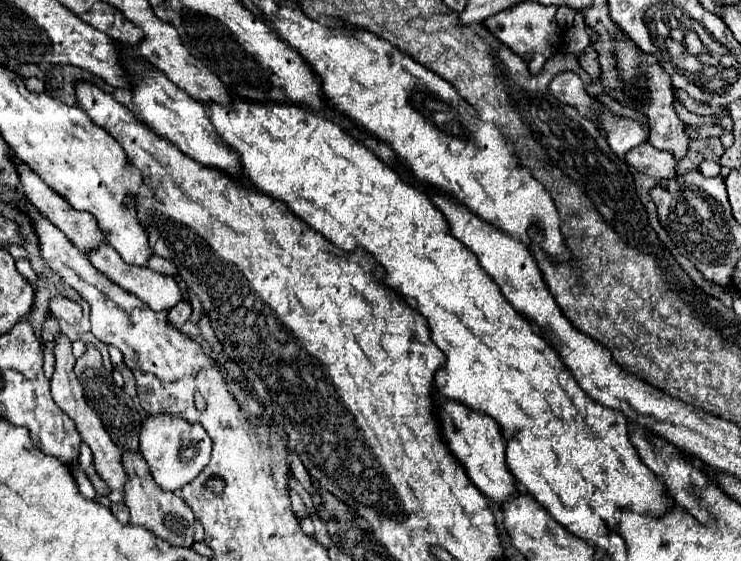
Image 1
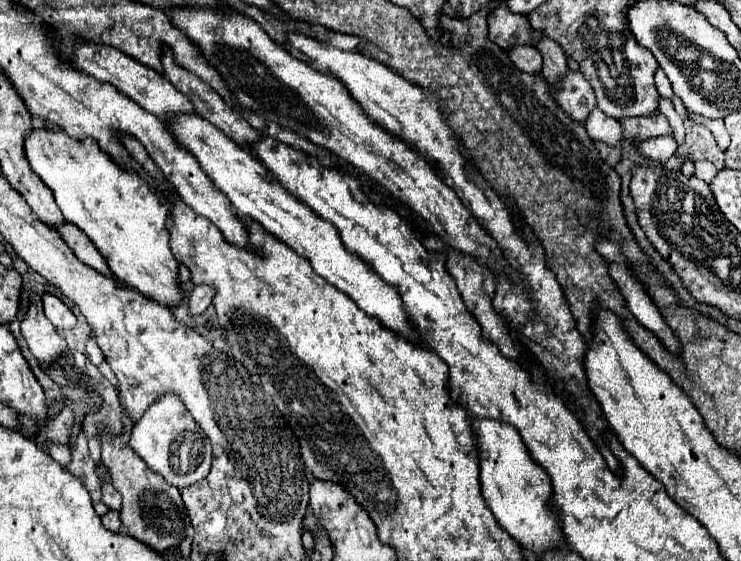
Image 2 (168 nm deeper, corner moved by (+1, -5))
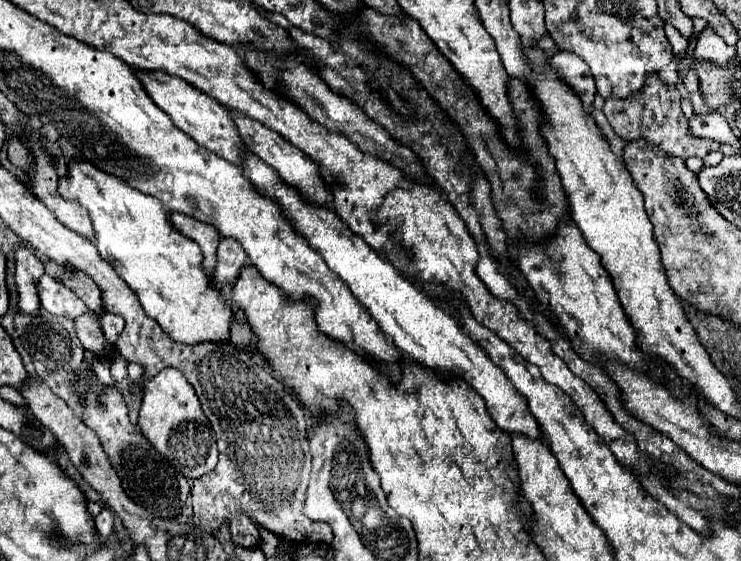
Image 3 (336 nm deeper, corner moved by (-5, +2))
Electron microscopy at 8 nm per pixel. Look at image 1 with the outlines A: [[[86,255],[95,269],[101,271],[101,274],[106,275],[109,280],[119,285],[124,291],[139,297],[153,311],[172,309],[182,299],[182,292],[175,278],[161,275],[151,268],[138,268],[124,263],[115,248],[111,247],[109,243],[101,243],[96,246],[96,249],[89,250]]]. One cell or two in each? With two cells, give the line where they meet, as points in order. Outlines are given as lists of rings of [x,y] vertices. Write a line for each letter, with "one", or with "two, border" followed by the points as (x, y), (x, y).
A: one

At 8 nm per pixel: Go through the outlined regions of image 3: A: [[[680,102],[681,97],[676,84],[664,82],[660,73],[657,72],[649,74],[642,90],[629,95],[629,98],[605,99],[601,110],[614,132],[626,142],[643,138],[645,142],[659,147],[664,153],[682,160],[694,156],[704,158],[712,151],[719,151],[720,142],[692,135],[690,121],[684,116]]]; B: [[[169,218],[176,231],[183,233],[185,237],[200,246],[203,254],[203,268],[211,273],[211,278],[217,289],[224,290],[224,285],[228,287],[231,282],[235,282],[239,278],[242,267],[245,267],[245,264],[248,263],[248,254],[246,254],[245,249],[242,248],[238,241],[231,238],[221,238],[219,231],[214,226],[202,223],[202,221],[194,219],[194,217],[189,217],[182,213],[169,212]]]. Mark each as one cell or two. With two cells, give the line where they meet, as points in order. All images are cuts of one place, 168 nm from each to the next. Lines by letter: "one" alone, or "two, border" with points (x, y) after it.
A: one
B: two, border (221, 238), (218, 241), (216, 264), (212, 273)

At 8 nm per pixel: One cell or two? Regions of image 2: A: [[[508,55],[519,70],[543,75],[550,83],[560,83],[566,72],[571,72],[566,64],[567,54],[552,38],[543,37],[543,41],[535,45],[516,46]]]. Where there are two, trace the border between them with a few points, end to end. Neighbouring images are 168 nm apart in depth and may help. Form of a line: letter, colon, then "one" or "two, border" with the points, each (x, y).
A: two, border (535, 45), (543, 60), (540, 70), (541, 74)

